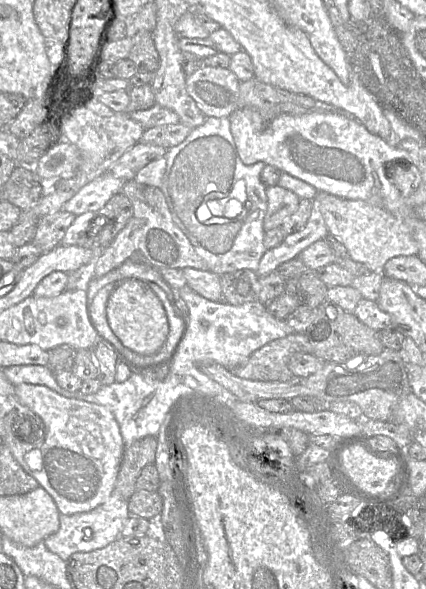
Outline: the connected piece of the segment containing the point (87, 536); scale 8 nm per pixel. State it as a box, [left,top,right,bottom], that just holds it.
[43,488,130,561]

